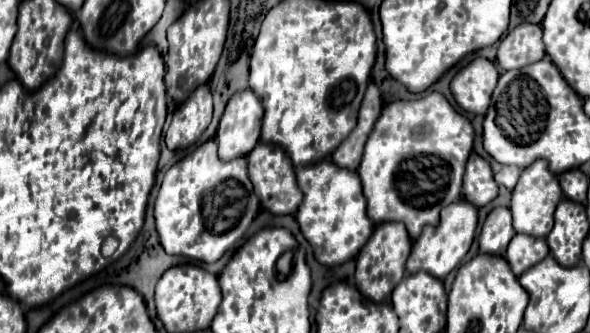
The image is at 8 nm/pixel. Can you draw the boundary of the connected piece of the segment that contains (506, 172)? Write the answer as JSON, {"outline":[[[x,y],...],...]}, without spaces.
{"outline":[[[506,165],[506,167],[502,167],[500,173],[496,173],[496,183],[504,185],[506,189],[514,189],[518,177],[520,177],[520,169],[512,167],[512,165]]]}

